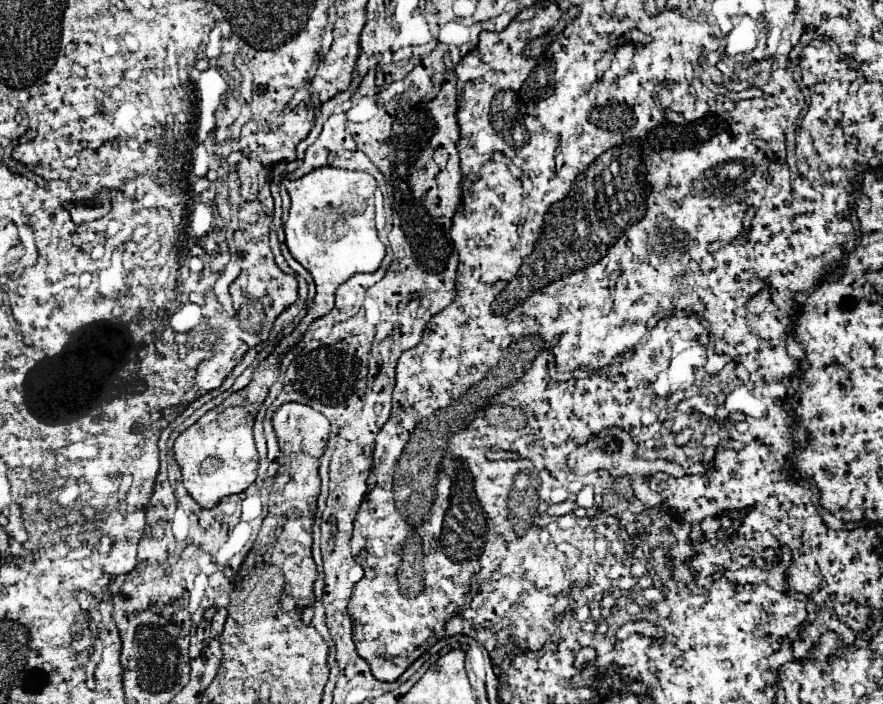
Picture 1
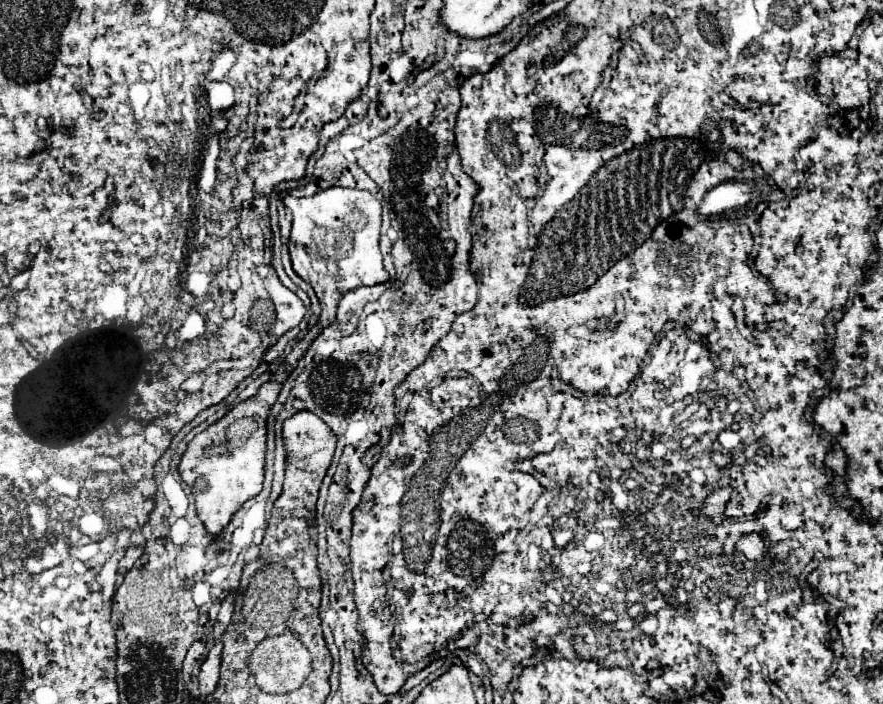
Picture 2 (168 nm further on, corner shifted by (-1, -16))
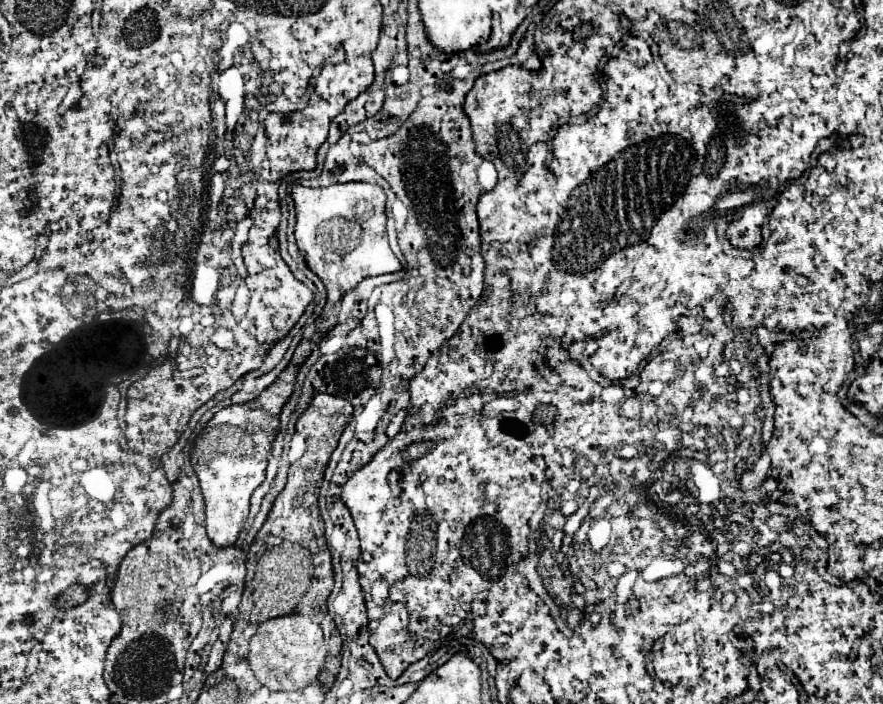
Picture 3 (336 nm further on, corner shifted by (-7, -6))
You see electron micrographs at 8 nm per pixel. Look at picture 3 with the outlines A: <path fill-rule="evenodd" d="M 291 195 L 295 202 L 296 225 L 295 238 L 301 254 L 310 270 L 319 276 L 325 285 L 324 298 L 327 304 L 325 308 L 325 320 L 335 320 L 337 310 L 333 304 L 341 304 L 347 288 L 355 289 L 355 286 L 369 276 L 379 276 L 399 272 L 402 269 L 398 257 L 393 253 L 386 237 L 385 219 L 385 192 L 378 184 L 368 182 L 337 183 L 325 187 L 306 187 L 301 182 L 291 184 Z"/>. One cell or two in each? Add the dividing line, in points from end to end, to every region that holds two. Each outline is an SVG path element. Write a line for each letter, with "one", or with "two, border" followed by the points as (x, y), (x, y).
A: one

